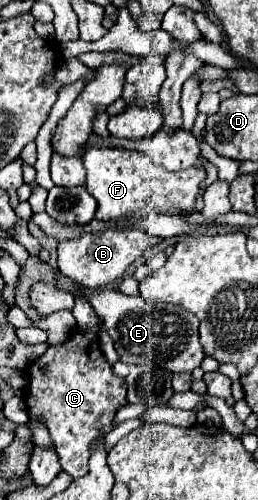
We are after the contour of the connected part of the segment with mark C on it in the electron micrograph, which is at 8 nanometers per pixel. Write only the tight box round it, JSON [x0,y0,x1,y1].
[25,331,127,479]

